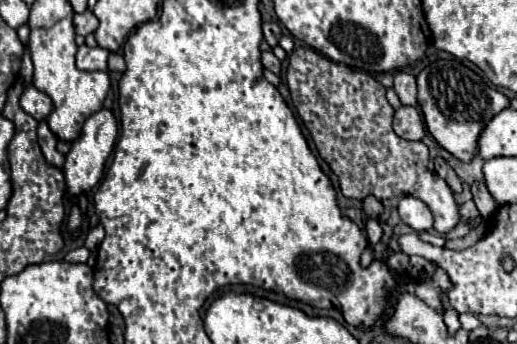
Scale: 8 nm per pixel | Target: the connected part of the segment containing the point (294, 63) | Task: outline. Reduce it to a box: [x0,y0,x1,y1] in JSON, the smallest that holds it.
[287,48,459,234]

